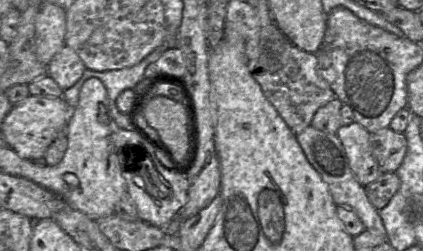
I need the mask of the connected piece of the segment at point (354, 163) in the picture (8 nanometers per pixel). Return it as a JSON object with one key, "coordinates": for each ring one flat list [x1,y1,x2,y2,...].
{"coordinates":[[354,121,342,125,337,130,337,137,344,147,349,166,361,185,366,186,383,174,371,152,370,133,361,124]]}

